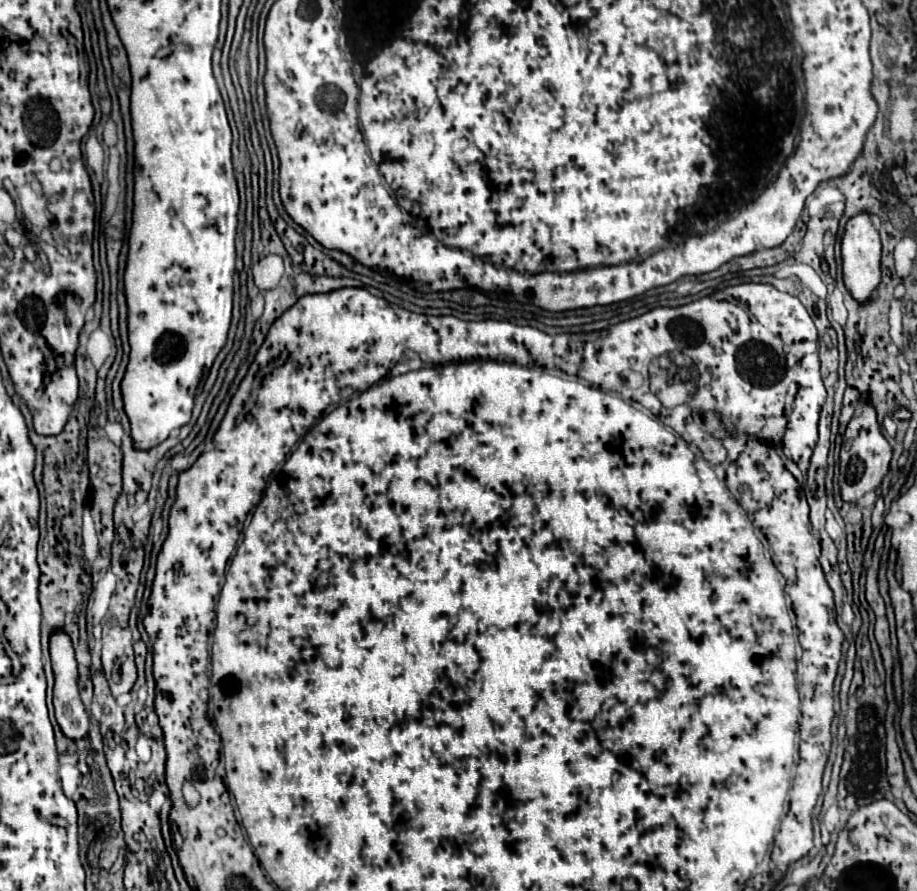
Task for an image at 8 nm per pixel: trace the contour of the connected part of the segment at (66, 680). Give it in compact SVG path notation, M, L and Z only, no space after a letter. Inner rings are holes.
M63 628L53 630L53 634L49 638L49 654L51 654L51 666L53 666L53 678L55 678L55 686L53 686L55 720L61 728L61 732L69 740L81 740L89 732L89 716L83 710L83 702L81 702L79 690L77 690L77 660L75 660L75 652L71 646L71 638L67 636L67 632L63 632Z

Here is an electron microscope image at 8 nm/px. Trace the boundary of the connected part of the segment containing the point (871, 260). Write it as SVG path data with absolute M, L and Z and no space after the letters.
M859 212L857 216L849 218L845 226L845 236L841 240L841 254L843 254L843 280L847 290L853 294L855 300L867 302L881 280L881 242L879 232L871 222L867 212Z

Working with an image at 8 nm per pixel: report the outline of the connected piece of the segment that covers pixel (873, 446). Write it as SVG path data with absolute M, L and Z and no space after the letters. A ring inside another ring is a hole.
M861 396L863 404L861 410L851 418L847 424L845 436L843 436L843 446L841 446L841 464L839 464L839 486L841 486L841 498L845 502L857 502L863 494L875 490L883 476L889 470L889 460L891 460L891 446L887 438L881 432L881 426L877 422L877 412L873 404L869 402L869 396Z

